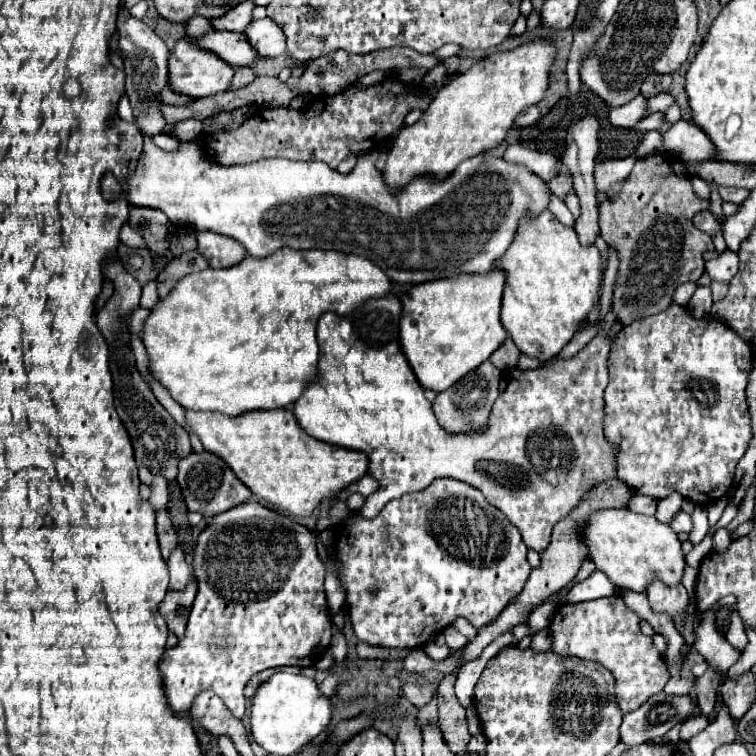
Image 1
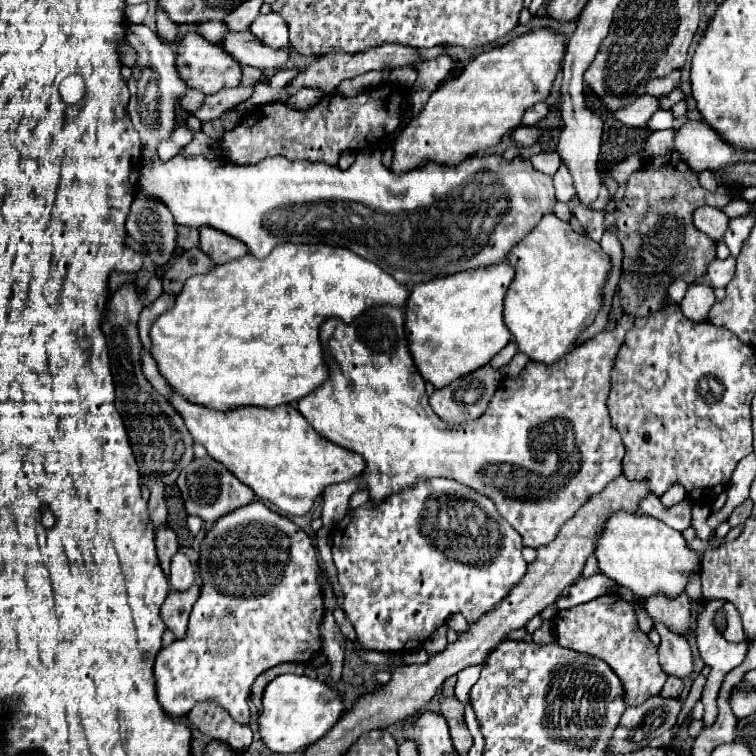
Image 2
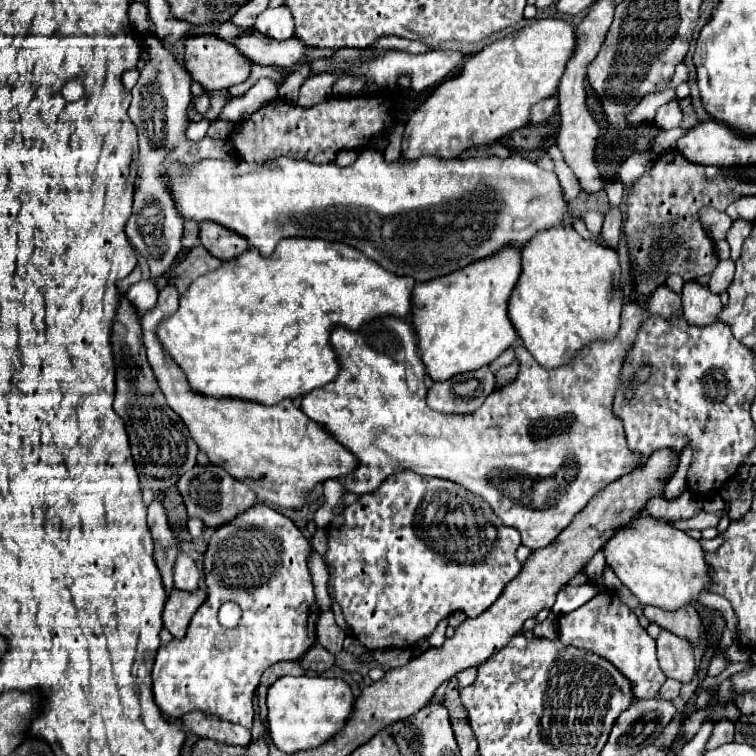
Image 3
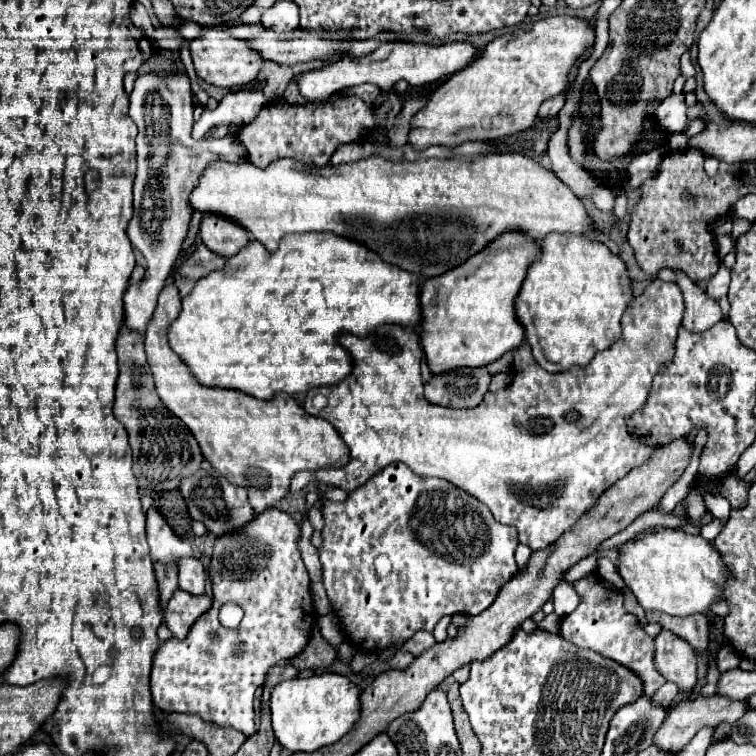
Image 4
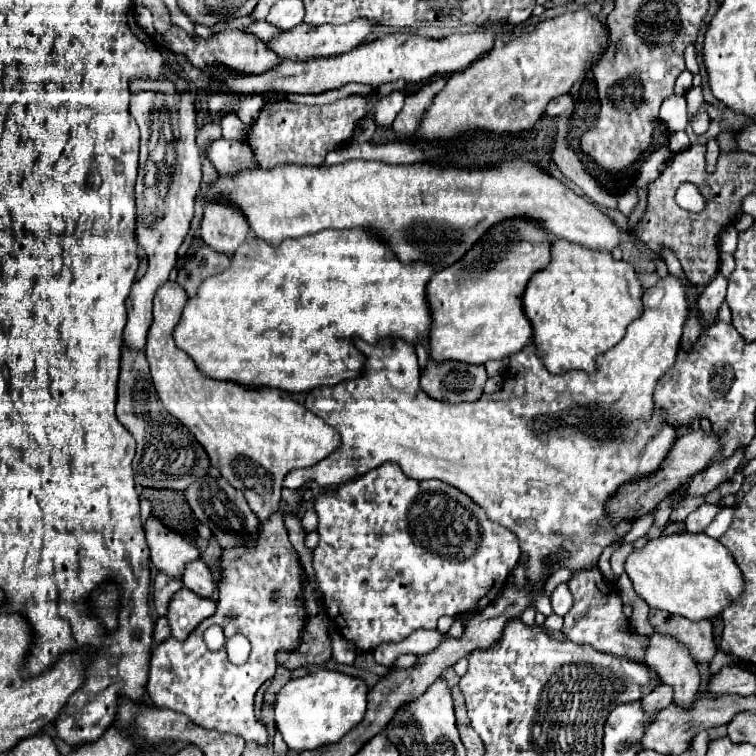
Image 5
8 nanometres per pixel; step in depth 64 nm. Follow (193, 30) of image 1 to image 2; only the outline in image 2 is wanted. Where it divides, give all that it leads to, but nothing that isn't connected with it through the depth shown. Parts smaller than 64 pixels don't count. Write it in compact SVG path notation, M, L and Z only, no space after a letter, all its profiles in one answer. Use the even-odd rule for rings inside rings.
M206 20L200 24L200 30L198 30L206 40L210 42L218 42L218 36L224 36L228 32L226 24L224 22L218 22L218 20Z

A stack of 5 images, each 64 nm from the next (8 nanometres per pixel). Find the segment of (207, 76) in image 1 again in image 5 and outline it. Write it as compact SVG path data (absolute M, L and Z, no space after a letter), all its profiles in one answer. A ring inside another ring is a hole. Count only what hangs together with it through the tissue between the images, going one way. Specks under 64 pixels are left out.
M224 30L220 34L214 34L208 40L194 38L194 42L196 42L196 46L194 46L192 56L188 56L188 60L200 70L214 64L214 62L220 62L226 68L242 72L242 74L262 74L262 72L272 70L274 66L280 64L278 54L274 54L264 40L260 40L258 36L254 36L250 32L244 32L244 30Z

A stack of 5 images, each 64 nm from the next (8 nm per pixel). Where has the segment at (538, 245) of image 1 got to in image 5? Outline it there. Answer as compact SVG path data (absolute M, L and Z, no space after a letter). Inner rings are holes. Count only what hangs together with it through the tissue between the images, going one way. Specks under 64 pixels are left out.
M554 238L550 264L532 276L522 298L526 316L534 326L538 356L548 372L596 372L596 358L614 348L628 324L644 312L642 296L644 288L630 262L618 262L610 252L598 252Z

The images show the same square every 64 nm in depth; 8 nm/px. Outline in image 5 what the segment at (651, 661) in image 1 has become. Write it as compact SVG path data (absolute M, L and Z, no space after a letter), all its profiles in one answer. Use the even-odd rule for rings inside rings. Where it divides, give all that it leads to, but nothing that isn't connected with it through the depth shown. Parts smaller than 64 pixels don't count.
M598 568L592 570L574 570L568 580L568 588L574 596L574 604L570 612L564 616L562 632L574 640L576 644L590 644L600 652L610 652L616 656L626 656L632 660L644 660L646 636L638 636L630 632L628 618L622 612L622 600L618 592L606 584L602 572Z

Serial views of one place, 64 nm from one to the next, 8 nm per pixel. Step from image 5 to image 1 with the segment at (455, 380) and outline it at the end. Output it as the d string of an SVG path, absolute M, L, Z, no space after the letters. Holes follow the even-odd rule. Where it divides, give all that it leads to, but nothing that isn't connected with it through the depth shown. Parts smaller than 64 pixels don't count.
M490 362L480 364L474 372L466 374L460 378L454 386L444 390L442 394L436 396L434 400L434 414L438 422L448 430L448 432L468 432L470 428L484 428L490 408L494 400L498 398L498 382L500 382L500 370L492 366Z

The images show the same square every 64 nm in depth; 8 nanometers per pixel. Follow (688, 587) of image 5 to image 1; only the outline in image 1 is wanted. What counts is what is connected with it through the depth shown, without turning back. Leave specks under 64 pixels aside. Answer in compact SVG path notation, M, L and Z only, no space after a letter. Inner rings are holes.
M600 510L586 522L584 540L588 544L588 556L596 568L602 570L618 588L632 592L646 592L654 580L662 580L670 586L680 584L686 568L682 542L678 534L654 516L636 514L624 510Z

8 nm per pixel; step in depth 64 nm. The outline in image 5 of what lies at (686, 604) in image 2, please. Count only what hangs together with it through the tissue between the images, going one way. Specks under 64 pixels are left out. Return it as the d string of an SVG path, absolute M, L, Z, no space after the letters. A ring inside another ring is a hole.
M650 610L648 622L654 626L658 634L672 636L680 644L684 644L696 662L710 664L714 654L718 652L712 636L712 626L708 620L692 622L692 620L684 620L682 616L674 616L670 612Z

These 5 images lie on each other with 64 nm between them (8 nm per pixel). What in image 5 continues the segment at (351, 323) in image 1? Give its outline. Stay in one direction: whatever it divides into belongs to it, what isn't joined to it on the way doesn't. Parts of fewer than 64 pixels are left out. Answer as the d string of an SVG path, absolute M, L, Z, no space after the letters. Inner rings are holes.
M668 274L646 290L644 314L630 324L626 336L610 352L598 358L598 370L594 374L574 370L564 376L554 376L546 372L546 366L536 354L538 348L528 344L522 352L510 356L498 392L482 394L478 400L466 404L446 404L422 392L414 344L386 338L372 346L356 340L358 350L366 354L364 374L336 386L314 388L306 396L306 408L310 412L314 412L316 396L328 396L338 402L334 412L320 414L320 418L340 434L340 446L316 466L288 472L284 486L300 488L308 480L320 486L338 486L384 462L398 462L406 476L420 482L438 478L470 496L490 520L514 530L520 550L528 556L524 562L526 580L534 588L542 588L542 580L546 580L546 564L542 560L554 556L554 552L566 552L566 562L558 564L558 568L598 568L602 550L632 528L632 522L626 520L612 524L612 516L606 512L608 500L622 484L654 474L678 438L676 428L666 424L666 412L654 406L654 388L676 362L688 316L688 286L682 278Z

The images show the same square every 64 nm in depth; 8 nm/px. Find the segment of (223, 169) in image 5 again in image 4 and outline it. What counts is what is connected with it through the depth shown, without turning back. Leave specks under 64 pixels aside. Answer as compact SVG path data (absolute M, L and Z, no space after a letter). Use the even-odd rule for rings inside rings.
M154 74L140 76L134 82L134 90L130 94L130 118L138 124L138 172L134 180L134 218L128 226L128 238L134 248L138 248L146 262L146 276L140 284L132 284L124 296L124 310L126 310L126 328L138 336L146 334L146 326L150 322L150 316L156 308L158 294L162 286L166 284L166 278L172 272L172 266L180 254L182 242L188 234L188 224L192 218L190 212L190 190L194 190L194 184L198 184L198 176L202 174L202 168L206 164L214 162L248 162L246 150L242 144L238 144L236 138L226 136L224 142L198 142L192 138L192 108L194 108L194 96L190 90L190 80L186 74L174 74L158 78ZM154 132L166 132L168 134L168 160L166 164L154 172L154 168L148 164L148 154L152 142L148 140L148 134ZM150 178L158 178L158 190L152 188Z

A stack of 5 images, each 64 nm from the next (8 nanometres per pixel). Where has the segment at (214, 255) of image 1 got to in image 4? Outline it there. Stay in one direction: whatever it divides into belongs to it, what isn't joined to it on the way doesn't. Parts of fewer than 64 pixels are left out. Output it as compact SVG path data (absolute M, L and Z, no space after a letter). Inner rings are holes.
M206 214L200 224L200 240L212 252L230 258L250 240L250 236L234 220L228 220L226 216L218 214Z

